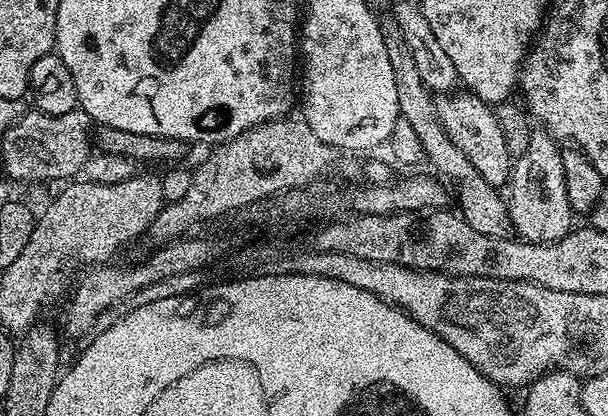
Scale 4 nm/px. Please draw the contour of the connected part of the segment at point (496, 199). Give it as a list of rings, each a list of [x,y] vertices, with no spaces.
[[[387,18],[387,20],[381,21],[379,30],[383,35],[388,59],[392,64],[399,103],[399,117],[405,119],[409,126],[412,126],[413,133],[416,134],[422,147],[425,163],[430,163],[434,167],[432,169],[433,175],[449,185],[453,195],[454,192],[458,195],[458,207],[456,208],[468,226],[472,226],[481,234],[509,237],[512,232],[510,210],[503,193],[488,182],[484,182],[484,178],[480,178],[476,166],[472,166],[472,162],[468,162],[468,158],[464,158],[464,153],[456,147],[456,142],[452,142],[452,138],[448,138],[448,134],[440,126],[435,99],[424,82],[420,80],[419,70],[415,67],[415,60],[412,59],[407,43],[404,42],[400,26],[393,18]]]

